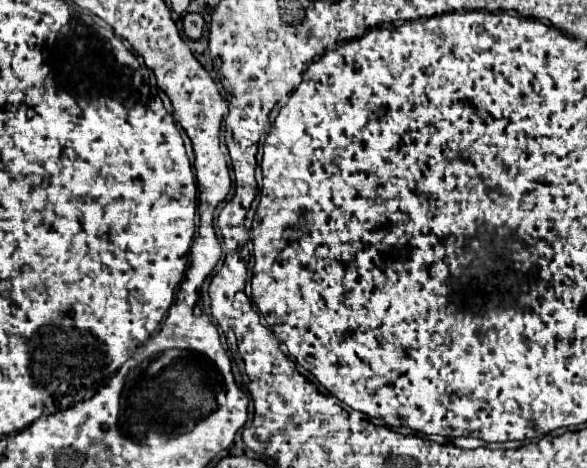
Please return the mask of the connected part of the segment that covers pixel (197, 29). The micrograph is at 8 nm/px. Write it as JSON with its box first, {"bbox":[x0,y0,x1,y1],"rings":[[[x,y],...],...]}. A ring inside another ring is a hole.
{"bbox":[183,12,205,40],"rings":[[[193,12],[193,14],[185,14],[185,16],[183,16],[183,32],[187,34],[187,38],[191,38],[191,40],[199,40],[201,34],[203,34],[203,26],[205,26],[203,16],[197,14],[197,12]]]}

